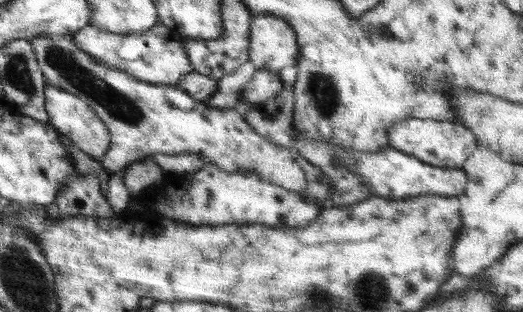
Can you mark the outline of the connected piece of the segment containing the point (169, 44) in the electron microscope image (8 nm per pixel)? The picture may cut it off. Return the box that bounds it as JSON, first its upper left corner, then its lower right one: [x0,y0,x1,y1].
[71,24,194,86]

